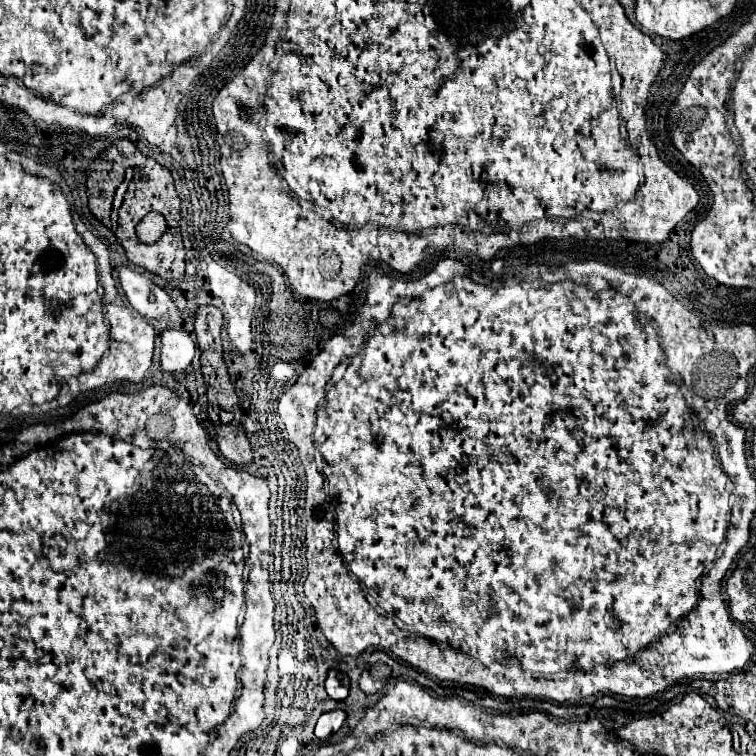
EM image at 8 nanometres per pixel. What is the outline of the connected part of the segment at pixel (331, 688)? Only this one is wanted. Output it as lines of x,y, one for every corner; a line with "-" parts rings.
331,669
327,679
325,679
325,689
327,689
327,695
335,701
343,701
349,693
349,677
343,673
343,671
337,671
337,669

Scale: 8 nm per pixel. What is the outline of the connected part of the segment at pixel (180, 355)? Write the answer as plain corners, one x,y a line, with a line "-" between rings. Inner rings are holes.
167,327
161,331
161,367
169,373
181,373
191,365
195,343
185,329

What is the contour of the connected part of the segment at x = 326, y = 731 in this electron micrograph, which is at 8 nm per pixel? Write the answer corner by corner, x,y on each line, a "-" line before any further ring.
341,709
323,713
323,715
319,717
319,721
317,721
317,727
315,727
317,739
327,739
331,733
339,731
341,725
343,725
343,721
345,721
345,717
347,717
347,715
345,715
345,711
341,711

